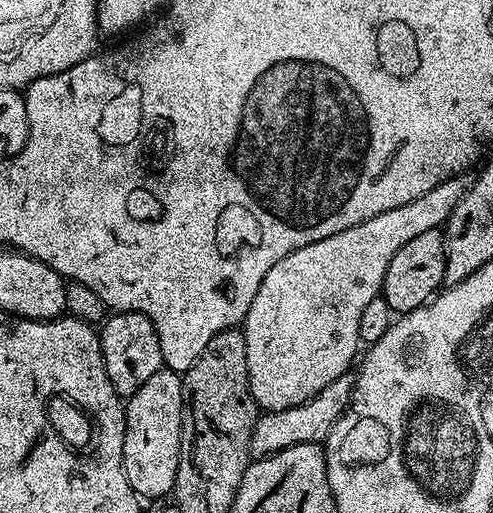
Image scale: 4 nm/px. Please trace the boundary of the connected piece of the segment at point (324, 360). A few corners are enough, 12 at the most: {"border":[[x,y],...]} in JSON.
{"border":[[450,177],[264,275],[244,322],[259,410],[351,372],[392,255],[441,230]]}

